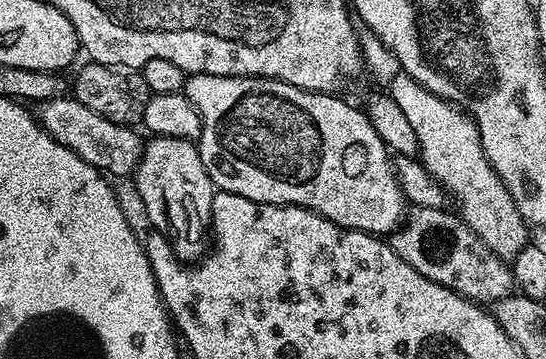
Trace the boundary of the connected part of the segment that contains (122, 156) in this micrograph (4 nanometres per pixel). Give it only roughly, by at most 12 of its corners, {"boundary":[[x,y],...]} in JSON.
{"boundary":[[75,96],[38,106],[58,144],[113,179],[135,175],[144,142],[132,126]]}

